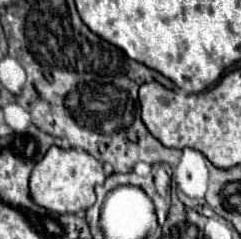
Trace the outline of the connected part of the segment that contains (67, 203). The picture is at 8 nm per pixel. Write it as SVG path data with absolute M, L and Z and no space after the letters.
M50 147L42 161L36 163L30 177L30 195L32 199L56 213L78 213L82 209L88 209L96 201L96 185L102 185L106 179L102 171L102 163L94 159L90 153L82 149L62 149L62 147Z

